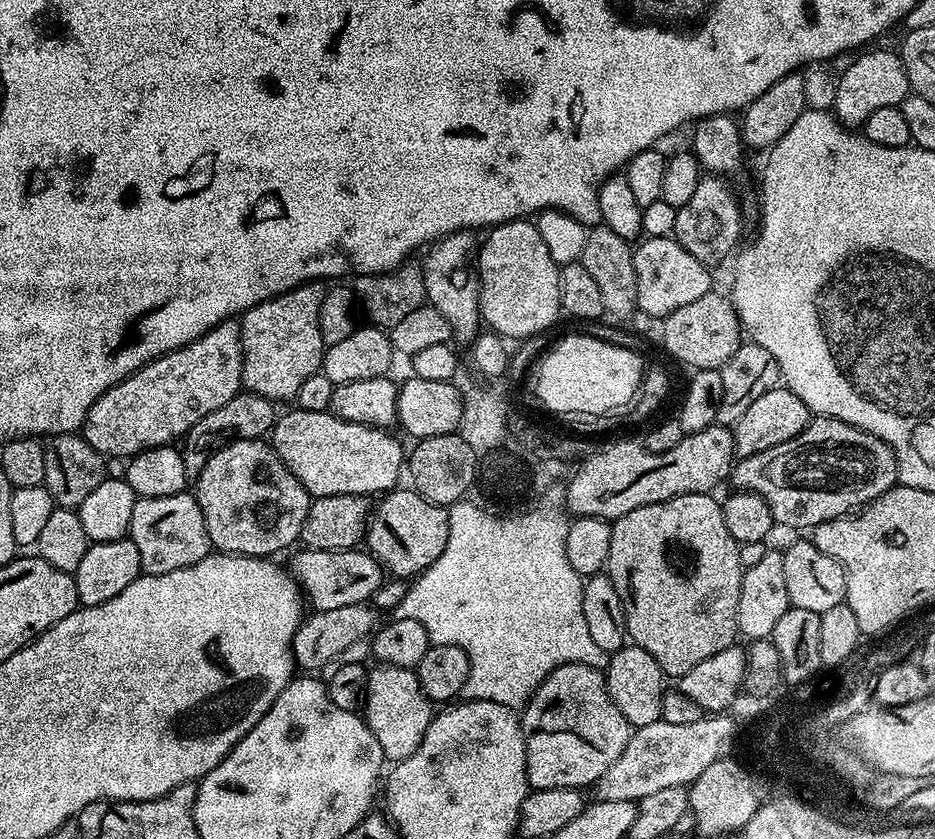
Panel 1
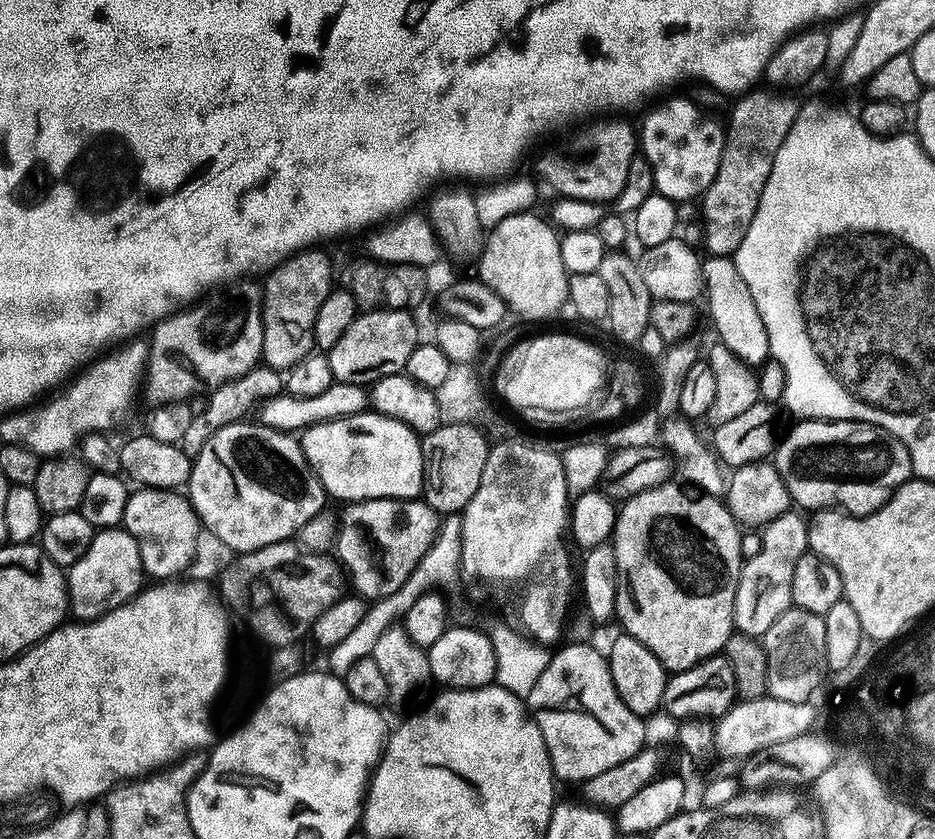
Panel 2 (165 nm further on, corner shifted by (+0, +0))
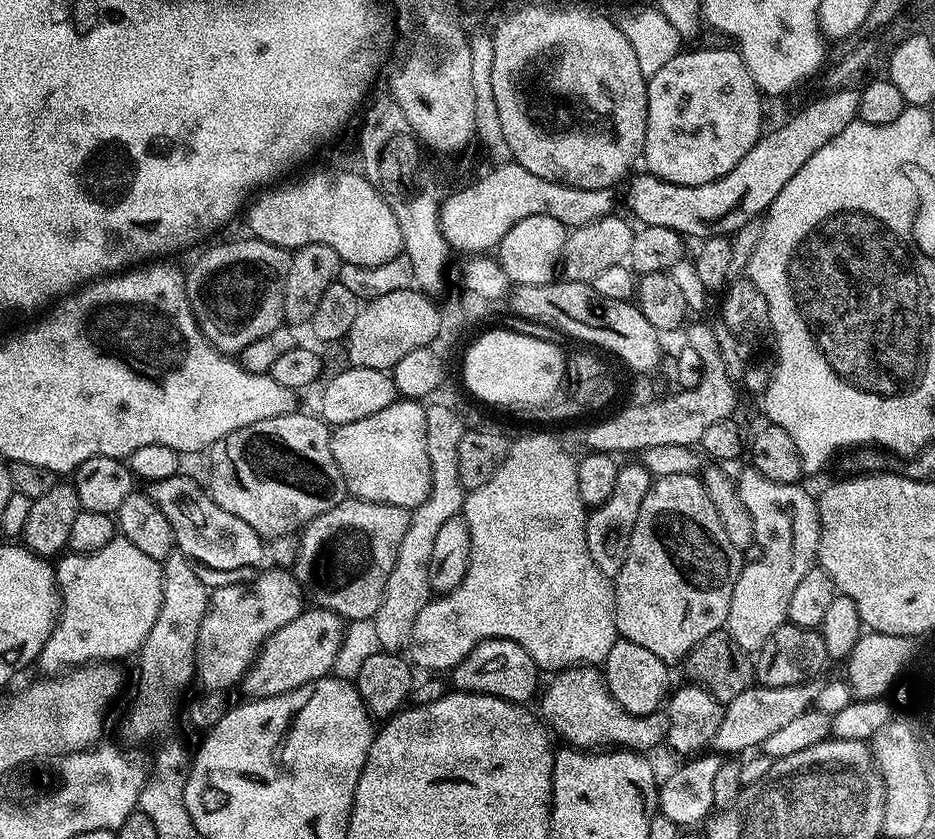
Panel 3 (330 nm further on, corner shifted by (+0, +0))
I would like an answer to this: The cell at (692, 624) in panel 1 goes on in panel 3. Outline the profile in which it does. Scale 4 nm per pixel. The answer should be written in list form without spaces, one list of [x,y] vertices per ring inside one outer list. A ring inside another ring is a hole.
[[[666,474],[652,481],[646,498],[638,510],[634,530],[626,550],[626,562],[614,578],[616,594],[616,631],[623,639],[646,646],[650,654],[658,654],[662,663],[675,666],[683,661],[706,638],[727,625],[730,598],[740,577],[742,552],[730,542],[722,530],[722,518],[706,494],[703,479],[696,474]]]

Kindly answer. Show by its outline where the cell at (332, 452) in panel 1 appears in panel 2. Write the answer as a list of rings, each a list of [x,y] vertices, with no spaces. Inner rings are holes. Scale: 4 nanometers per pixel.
[[[365,410],[359,412],[356,416],[347,416],[341,420],[322,422],[321,424],[316,424],[312,428],[303,429],[299,441],[300,445],[304,448],[304,453],[310,462],[310,466],[318,474],[318,478],[322,482],[325,493],[327,493],[331,499],[333,496],[336,500],[344,500],[343,502],[355,502],[357,500],[415,500],[424,491],[424,455],[420,449],[422,440],[417,433],[413,432],[407,424],[403,424],[401,420],[395,420],[389,416],[384,416],[381,412]]]

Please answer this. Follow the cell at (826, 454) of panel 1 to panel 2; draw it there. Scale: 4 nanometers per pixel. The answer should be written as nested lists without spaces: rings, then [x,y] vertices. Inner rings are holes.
[[[800,420],[789,430],[788,437],[777,443],[774,463],[790,490],[793,505],[807,510],[832,510],[837,505],[848,506],[844,504],[860,500],[863,496],[876,506],[886,494],[900,488],[914,476],[908,447],[885,428],[861,420]]]

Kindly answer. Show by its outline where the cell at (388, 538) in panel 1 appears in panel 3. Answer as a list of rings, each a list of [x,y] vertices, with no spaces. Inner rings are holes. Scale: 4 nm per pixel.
[[[345,498],[338,507],[314,518],[303,529],[299,537],[300,549],[294,569],[296,580],[306,589],[311,599],[312,596],[316,599],[313,601],[319,607],[336,612],[345,621],[372,620],[378,606],[382,606],[386,578],[390,578],[390,570],[394,570],[398,546],[402,546],[402,537],[406,535],[411,517],[411,511],[402,506]]]

